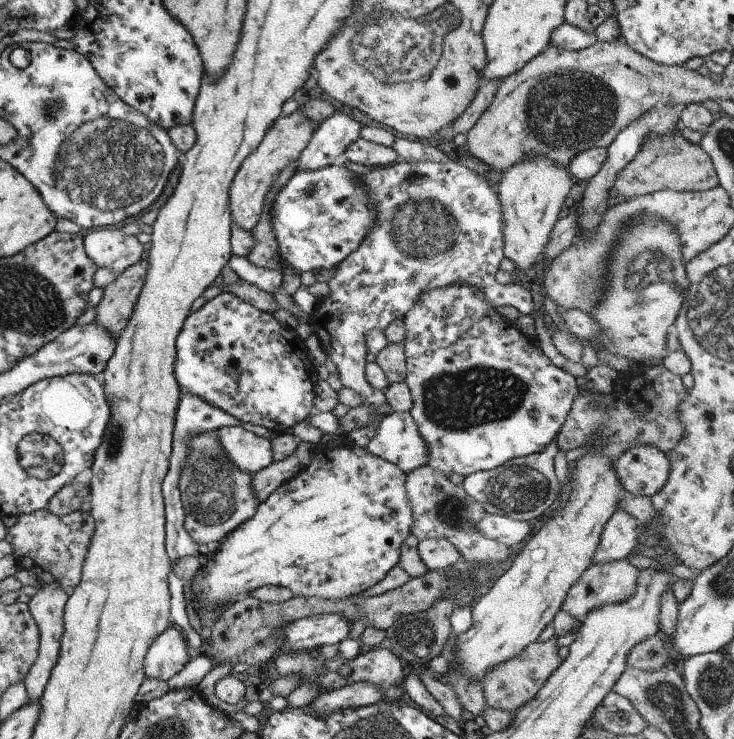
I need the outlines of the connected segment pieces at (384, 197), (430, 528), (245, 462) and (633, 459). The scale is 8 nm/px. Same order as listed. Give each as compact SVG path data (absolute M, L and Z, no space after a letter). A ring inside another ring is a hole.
M402 161L389 166L357 175L361 186L365 186L370 196L371 206L375 206L375 224L371 232L361 241L357 250L350 252L335 268L333 278L327 282L329 293L319 298L308 316L308 325L317 336L322 349L337 369L343 387L357 392L363 406L379 416L369 420L363 428L350 431L347 435L355 446L365 448L365 444L375 436L377 424L393 414L381 390L375 390L365 380L365 332L373 328L383 331L389 322L403 319L405 312L415 304L421 292L433 288L445 288L449 284L469 284L477 288L487 302L495 308L511 306L520 316L533 312L531 294L521 285L500 285L495 281L495 272L504 257L502 254L503 236L501 232L501 204L499 198L487 185L482 176L469 170L456 161L437 164L437 162Z
M421 465L406 474L404 486L411 504L412 523L409 535L415 536L419 541L428 538L448 540L465 562L476 562L483 567L497 567L511 554L509 546L485 538L475 530L475 524L485 516L485 510L465 494L461 484L453 484L445 474Z
M236 425L218 428L215 434L226 458L247 474L255 474L273 462L269 439Z
M637 444L611 461L611 468L624 491L635 497L653 496L663 488L669 474L666 455L655 446Z

